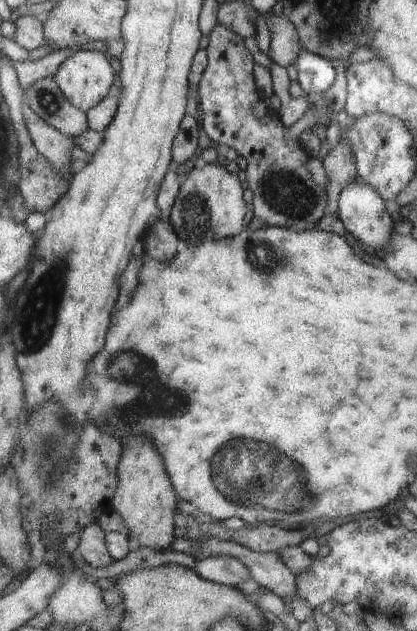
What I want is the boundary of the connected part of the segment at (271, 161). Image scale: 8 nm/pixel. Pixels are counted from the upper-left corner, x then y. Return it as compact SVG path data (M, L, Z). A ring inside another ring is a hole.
M217 24L209 34L209 44L206 49L208 64L202 74L201 80L197 85L199 99L203 108L203 123L207 136L218 144L232 148L238 155L243 156L247 161L246 179L249 188L250 200L254 209L253 219L248 224L251 230L257 228L267 228L267 226L277 226L279 228L289 228L295 232L305 232L305 230L315 229L315 224L327 213L327 191L311 176L307 170L307 152L303 149L298 138L287 138L285 134L289 128L277 120L274 115L266 115L263 118L257 118L253 112L253 104L261 100L259 90L255 86L253 78L253 68L255 62L245 50L241 38L229 28Z

